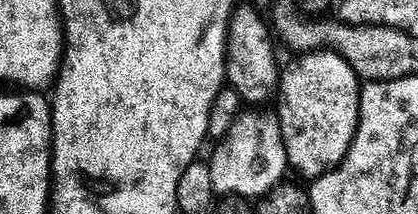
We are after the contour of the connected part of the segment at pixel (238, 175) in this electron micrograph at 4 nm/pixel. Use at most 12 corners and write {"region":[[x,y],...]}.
{"region":[[242,111],[207,160],[214,193],[260,198],[287,161],[272,111]]}

